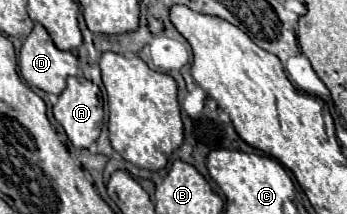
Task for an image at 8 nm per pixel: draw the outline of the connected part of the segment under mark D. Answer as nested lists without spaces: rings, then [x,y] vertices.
[[[35,23],[31,35],[23,41],[23,47],[21,47],[21,53],[19,53],[19,69],[21,69],[23,79],[31,87],[39,87],[49,95],[59,95],[65,89],[65,79],[69,75],[79,73],[79,59],[71,51],[57,49],[55,43],[51,41],[47,29],[41,23]]]

